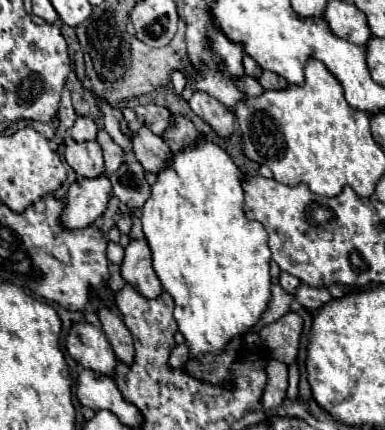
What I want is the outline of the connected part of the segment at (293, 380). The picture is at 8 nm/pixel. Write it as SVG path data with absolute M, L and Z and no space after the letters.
M292 364L290 366L290 378L288 378L288 400L298 398L298 366Z

